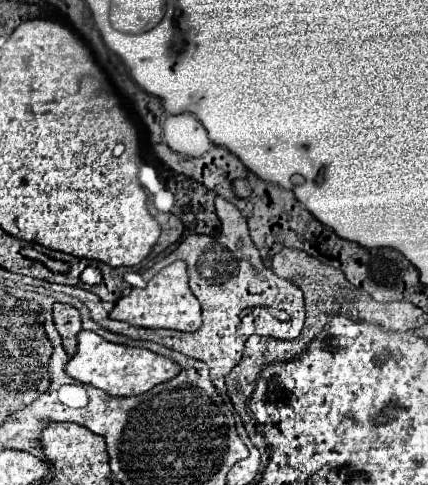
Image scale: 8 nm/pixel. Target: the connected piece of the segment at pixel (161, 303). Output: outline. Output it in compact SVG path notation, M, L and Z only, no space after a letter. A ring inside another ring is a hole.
M173 261L163 267L143 289L133 289L121 301L123 309L113 309L109 313L111 319L125 321L135 327L151 327L151 329L177 329L177 331L197 331L201 325L201 307L197 297L191 293L187 285L187 265L183 261Z

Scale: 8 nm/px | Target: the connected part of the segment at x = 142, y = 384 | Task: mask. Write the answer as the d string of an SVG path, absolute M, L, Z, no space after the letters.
M81 331L77 335L77 353L65 365L65 373L81 383L89 383L109 395L133 397L153 389L159 383L165 383L179 375L181 367L167 357L161 357L149 349L117 345L101 339L93 331Z

